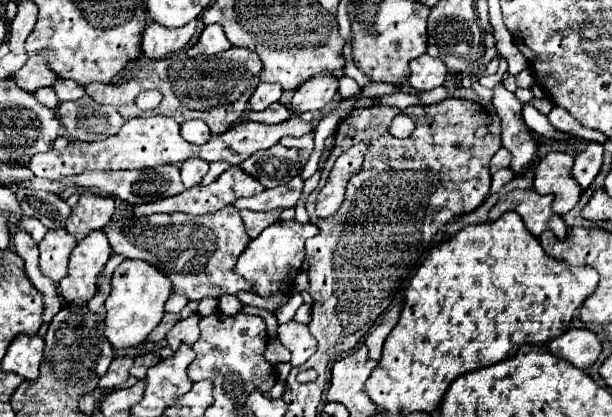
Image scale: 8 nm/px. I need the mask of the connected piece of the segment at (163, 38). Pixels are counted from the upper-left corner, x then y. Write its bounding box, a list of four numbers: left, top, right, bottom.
[142,20,200,60]

